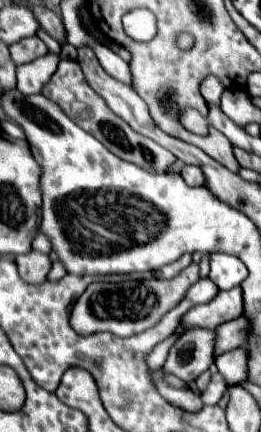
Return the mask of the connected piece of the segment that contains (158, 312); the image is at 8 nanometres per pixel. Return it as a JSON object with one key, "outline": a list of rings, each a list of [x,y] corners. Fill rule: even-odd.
{"outline":[[[190,263],[172,279],[142,279],[142,281],[122,281],[122,283],[92,283],[80,299],[74,303],[70,313],[70,325],[78,335],[92,335],[98,331],[108,331],[116,337],[130,337],[154,327],[164,313],[176,307],[186,295],[188,287],[200,279],[198,263]]]}

